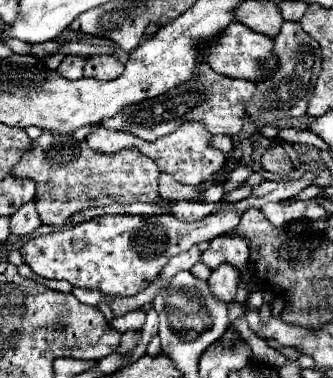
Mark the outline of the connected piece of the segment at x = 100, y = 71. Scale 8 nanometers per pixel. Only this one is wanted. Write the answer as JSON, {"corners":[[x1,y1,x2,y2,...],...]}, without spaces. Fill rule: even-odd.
{"corners":[[108,54,92,56,84,64,84,76,86,78,114,80,114,78,122,76,122,72,124,72,124,64,118,62,114,56,108,56]]}

